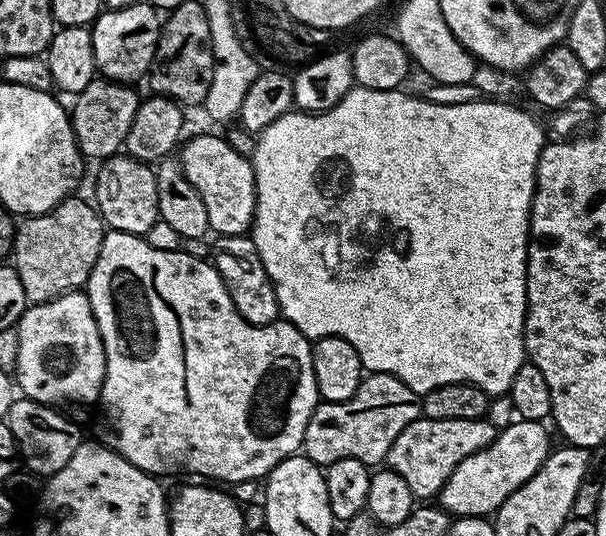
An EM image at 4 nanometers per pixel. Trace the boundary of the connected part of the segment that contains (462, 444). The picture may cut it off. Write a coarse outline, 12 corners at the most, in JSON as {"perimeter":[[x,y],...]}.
{"perimeter":[[421,415],[386,465],[432,499],[462,459],[498,430],[478,419]]}

